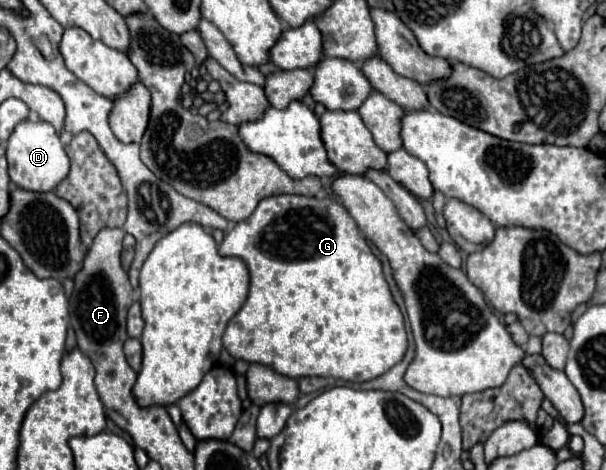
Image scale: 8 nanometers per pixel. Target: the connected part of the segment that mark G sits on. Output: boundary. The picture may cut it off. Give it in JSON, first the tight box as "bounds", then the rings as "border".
{"bounds":[218,194,408,382],"border":[[[280,194],[280,196],[264,198],[256,206],[256,210],[250,214],[250,218],[242,220],[242,222],[236,222],[234,228],[230,232],[226,232],[226,236],[224,236],[218,252],[222,256],[238,256],[250,268],[250,294],[248,294],[248,300],[244,302],[244,306],[240,308],[240,312],[228,322],[226,332],[224,332],[224,338],[222,338],[224,348],[234,358],[242,358],[246,362],[266,364],[266,366],[274,368],[276,372],[280,372],[284,376],[290,376],[290,378],[332,376],[332,378],[342,378],[342,380],[350,380],[350,382],[372,380],[372,378],[380,376],[382,372],[388,372],[392,366],[396,366],[404,358],[406,348],[408,348],[404,316],[402,316],[398,304],[392,298],[392,292],[390,292],[388,282],[386,282],[384,272],[382,272],[382,262],[372,254],[368,242],[360,234],[356,222],[346,212],[346,208],[342,204],[338,204],[338,202],[334,202],[332,198],[318,200],[314,196],[296,196],[296,194]]]}

